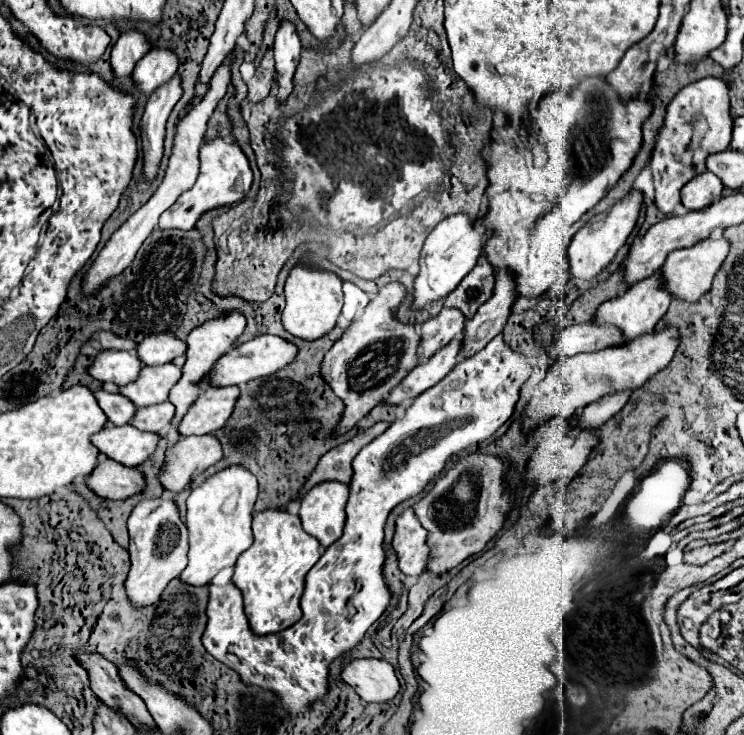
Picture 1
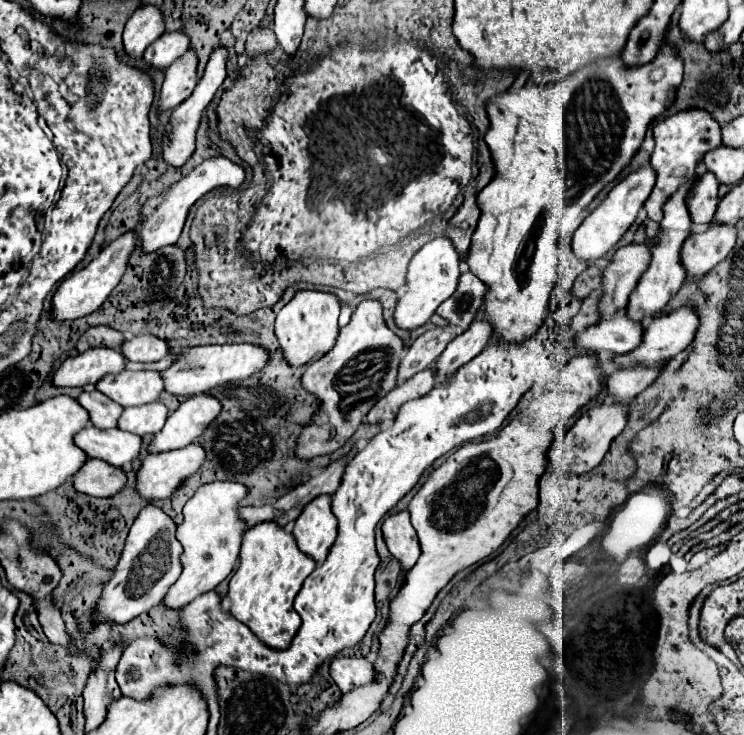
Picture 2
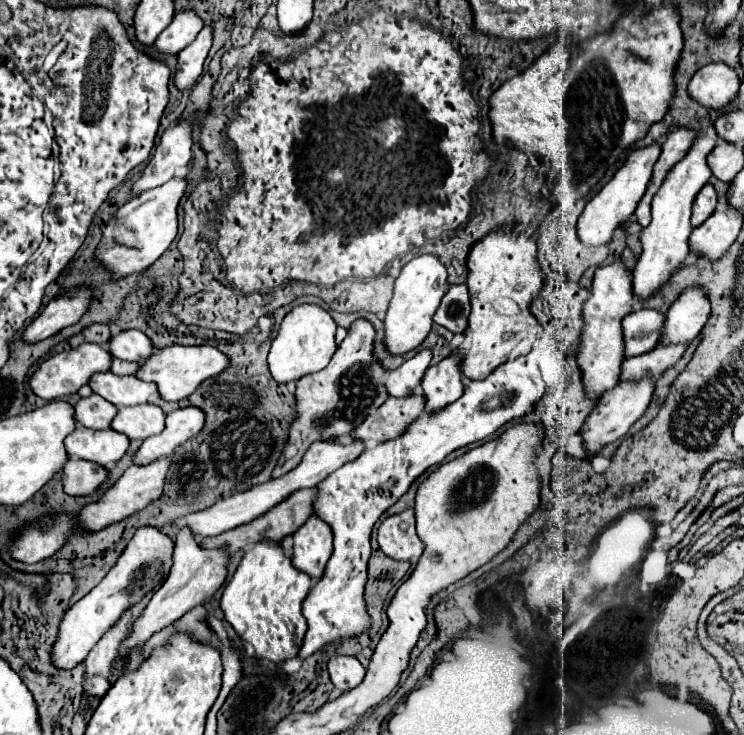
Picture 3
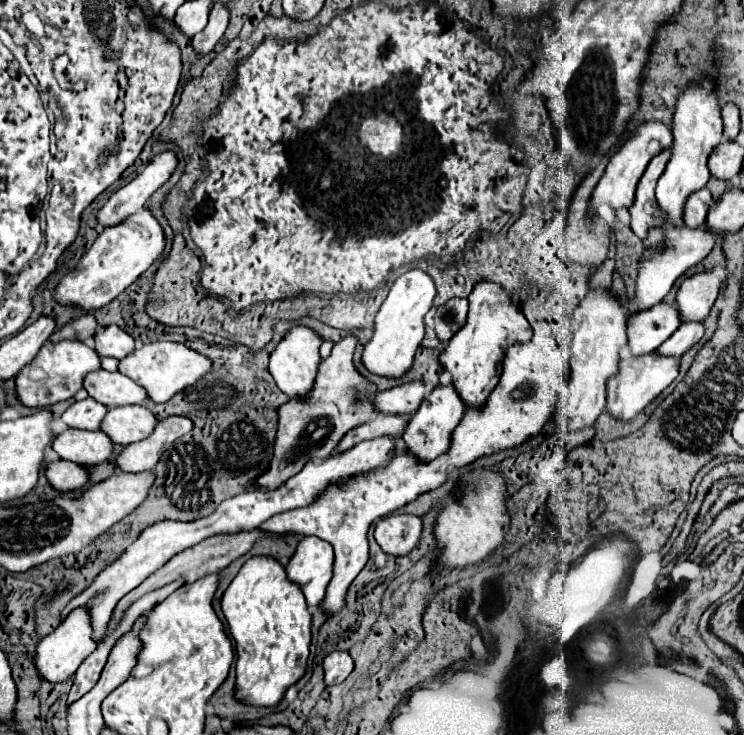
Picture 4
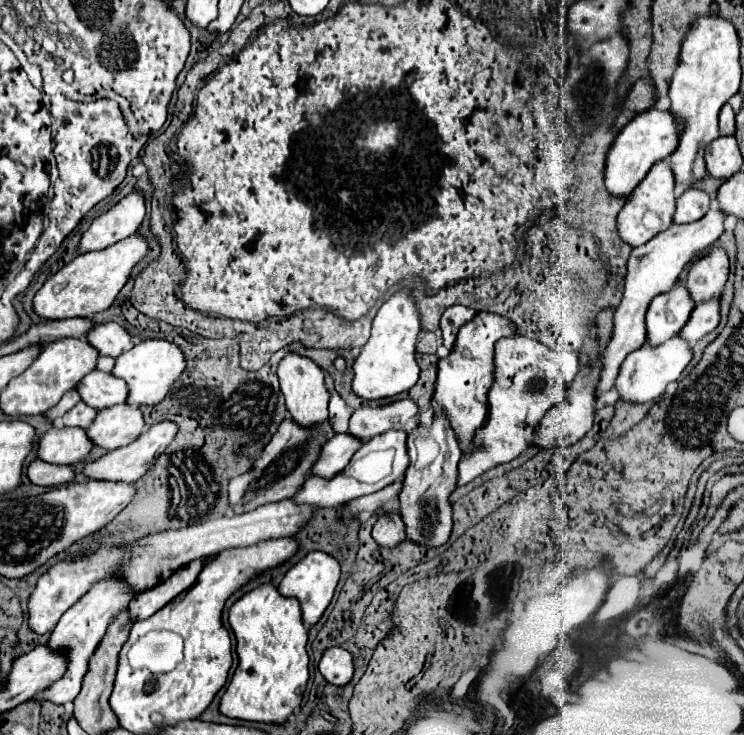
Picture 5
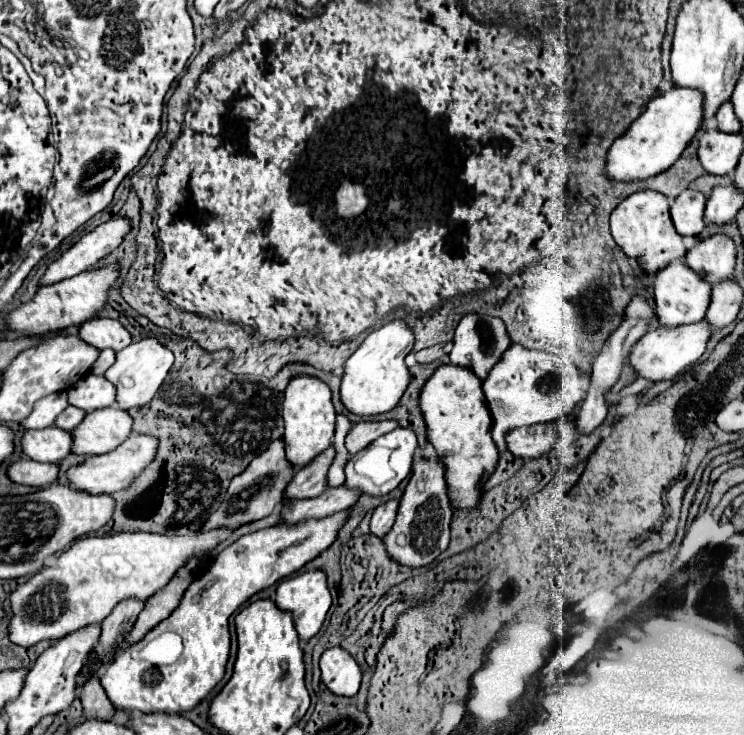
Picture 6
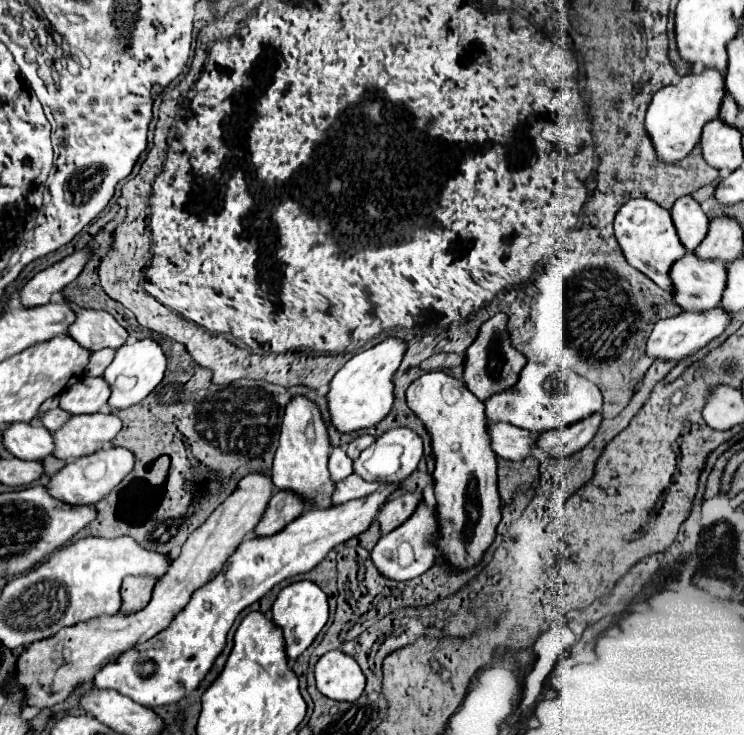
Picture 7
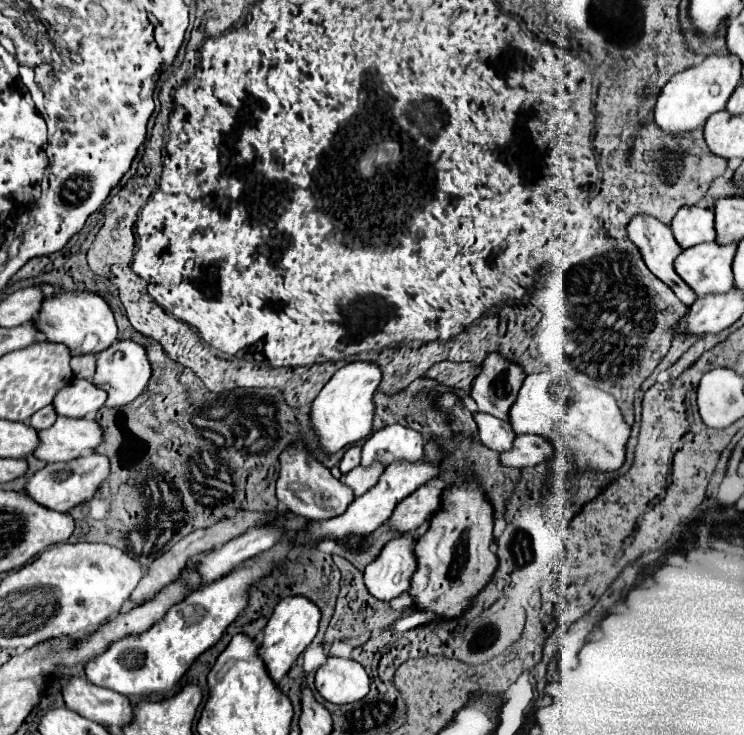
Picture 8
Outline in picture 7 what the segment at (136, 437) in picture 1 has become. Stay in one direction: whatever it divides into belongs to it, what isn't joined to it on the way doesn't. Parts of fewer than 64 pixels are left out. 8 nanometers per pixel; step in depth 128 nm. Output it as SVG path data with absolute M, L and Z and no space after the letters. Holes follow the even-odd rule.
M16 422L2 430L4 448L20 460L42 460L52 454L52 434L42 424Z

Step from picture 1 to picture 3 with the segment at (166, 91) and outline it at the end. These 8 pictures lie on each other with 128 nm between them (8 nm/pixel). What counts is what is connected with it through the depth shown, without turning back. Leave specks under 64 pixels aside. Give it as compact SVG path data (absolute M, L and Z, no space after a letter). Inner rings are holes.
M204 26L200 30L200 34L196 36L196 40L192 44L188 44L178 54L178 66L176 66L174 84L180 90L186 90L186 88L194 86L196 78L202 74L202 66L204 66L204 60L208 56L210 46L212 46L212 28Z

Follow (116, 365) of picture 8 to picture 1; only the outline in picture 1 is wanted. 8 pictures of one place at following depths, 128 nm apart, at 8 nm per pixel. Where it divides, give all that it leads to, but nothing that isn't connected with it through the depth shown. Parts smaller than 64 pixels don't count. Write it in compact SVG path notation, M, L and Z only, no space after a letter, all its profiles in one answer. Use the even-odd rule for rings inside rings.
M262 334L256 336L254 340L248 340L240 346L230 348L212 368L212 372L208 372L208 376L200 382L210 384L210 386L240 386L246 384L254 378L262 378L262 376L270 376L274 372L278 372L280 368L284 368L286 364L290 364L298 354L298 348L290 342L286 342L280 336L270 336L270 334Z

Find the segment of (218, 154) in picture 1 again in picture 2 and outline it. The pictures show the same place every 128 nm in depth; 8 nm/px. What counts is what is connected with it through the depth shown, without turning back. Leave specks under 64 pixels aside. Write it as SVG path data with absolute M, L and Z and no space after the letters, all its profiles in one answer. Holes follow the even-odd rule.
M212 158L202 162L200 166L196 166L188 176L180 178L178 182L174 182L172 186L168 186L164 190L164 198L162 198L162 206L160 206L160 194L152 196L144 202L142 210L140 210L140 228L138 228L138 236L140 236L140 248L144 254L148 252L156 252L156 248L164 248L168 244L176 244L176 240L180 238L180 232L184 228L186 216L190 206L202 198L204 194L208 194L210 190L218 188L218 186L228 186L228 188L240 188L244 182L244 170L236 164L232 164L228 158Z

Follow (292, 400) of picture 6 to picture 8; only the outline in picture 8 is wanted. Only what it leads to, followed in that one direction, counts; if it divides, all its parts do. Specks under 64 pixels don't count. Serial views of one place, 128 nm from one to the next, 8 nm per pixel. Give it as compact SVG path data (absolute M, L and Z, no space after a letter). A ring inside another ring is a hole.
M296 442L290 450L286 450L280 456L280 462L282 462L282 470L276 482L276 496L280 504L292 510L294 514L304 516L306 520L324 522L342 516L348 510L348 504L352 504L354 492L348 486L344 486L340 480L336 480L330 474L330 470L326 470L320 462L316 462L300 442Z

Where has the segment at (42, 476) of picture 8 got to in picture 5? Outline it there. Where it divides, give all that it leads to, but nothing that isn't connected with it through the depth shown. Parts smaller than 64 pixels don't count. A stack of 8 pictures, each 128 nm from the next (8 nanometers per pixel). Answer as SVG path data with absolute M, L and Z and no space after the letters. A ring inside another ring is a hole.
M160 422L160 424L154 424L154 426L146 426L142 436L138 436L132 444L128 444L124 448L118 448L118 450L112 450L112 452L106 452L104 456L88 462L84 466L84 476L92 478L92 480L134 484L138 478L142 478L154 466L154 462L164 452L164 448L174 440L176 432L178 432L178 426L174 422Z

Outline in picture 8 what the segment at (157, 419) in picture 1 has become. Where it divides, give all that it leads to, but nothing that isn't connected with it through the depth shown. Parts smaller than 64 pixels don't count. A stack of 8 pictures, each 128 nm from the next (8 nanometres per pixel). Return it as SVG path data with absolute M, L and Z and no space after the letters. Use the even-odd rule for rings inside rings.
M60 416L50 428L40 430L38 436L40 436L40 444L38 444L36 452L32 452L38 460L42 460L42 462L68 462L68 460L78 458L84 452L92 452L102 442L102 428L94 420Z

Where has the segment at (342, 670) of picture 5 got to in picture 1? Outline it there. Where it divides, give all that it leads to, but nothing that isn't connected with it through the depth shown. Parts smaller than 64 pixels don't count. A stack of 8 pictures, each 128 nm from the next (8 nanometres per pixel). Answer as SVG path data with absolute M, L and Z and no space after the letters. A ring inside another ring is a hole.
M376 658L352 660L342 666L340 678L350 688L354 688L354 692L364 702L388 702L400 690L394 668L386 660Z

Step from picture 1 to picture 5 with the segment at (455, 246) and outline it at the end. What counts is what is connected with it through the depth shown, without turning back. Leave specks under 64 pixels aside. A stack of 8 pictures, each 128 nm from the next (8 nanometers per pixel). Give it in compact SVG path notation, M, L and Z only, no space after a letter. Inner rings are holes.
M402 288L390 300L382 304L374 322L372 334L368 342L360 348L360 354L354 360L354 378L352 378L352 392L362 400L382 400L392 398L396 394L408 392L420 374L416 364L416 340L420 334L420 318L416 302L408 296L408 290Z

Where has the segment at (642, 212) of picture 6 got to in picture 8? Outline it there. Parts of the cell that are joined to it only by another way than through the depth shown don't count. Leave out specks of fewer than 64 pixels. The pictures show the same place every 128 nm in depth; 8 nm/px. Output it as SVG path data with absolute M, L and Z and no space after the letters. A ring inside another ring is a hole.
M634 216L632 222L628 224L628 234L630 234L630 240L640 248L642 252L642 258L646 262L646 266L650 268L652 274L656 274L666 286L672 288L672 292L686 304L686 306L692 306L694 300L696 300L696 294L692 292L692 288L688 288L688 284L684 284L684 280L680 280L680 276L676 276L676 270L672 266L672 262L676 260L676 256L682 252L682 248L678 246L678 242L674 240L674 234L670 230L670 226L662 224L660 220L652 218L652 216Z

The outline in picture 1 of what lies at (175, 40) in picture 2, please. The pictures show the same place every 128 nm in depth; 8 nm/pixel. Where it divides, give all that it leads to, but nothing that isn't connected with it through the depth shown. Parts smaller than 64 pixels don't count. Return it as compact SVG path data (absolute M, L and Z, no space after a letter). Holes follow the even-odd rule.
M154 46L148 54L144 54L136 68L134 68L134 80L138 88L150 96L160 84L168 82L178 70L178 60L174 52L168 52L168 48Z

